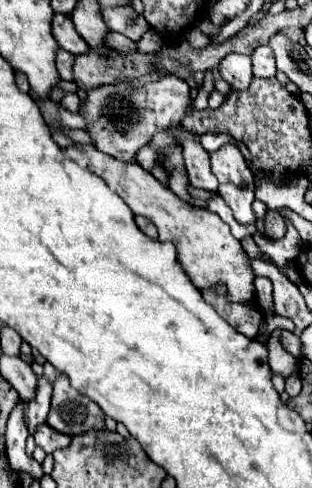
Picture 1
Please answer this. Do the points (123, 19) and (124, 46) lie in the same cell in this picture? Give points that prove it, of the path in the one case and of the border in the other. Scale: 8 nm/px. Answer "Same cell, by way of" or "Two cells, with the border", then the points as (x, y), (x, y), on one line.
Two cells, with the border (109, 30), (115, 31), (116, 33), (121, 33), (122, 35), (128, 37), (128, 39), (137, 42)

